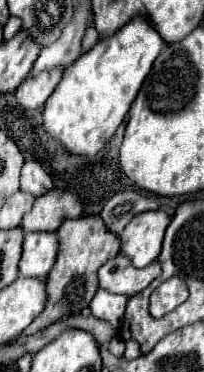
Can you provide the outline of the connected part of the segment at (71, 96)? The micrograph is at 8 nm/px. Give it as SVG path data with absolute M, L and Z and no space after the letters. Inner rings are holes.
M134 16L116 34L100 38L64 70L60 84L46 100L46 132L50 132L50 136L54 136L72 154L94 156L100 152L110 142L116 128L124 122L130 104L152 68L152 62L162 50L162 44L164 40L144 16Z

